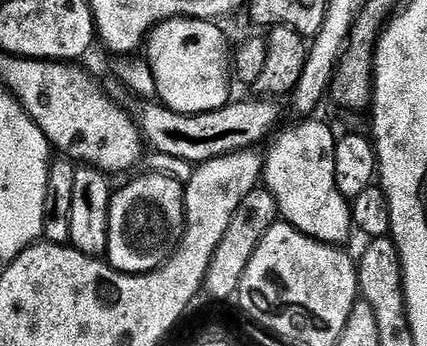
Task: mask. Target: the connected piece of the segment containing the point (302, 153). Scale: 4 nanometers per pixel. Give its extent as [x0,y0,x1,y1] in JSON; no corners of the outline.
[266,119,354,247]

